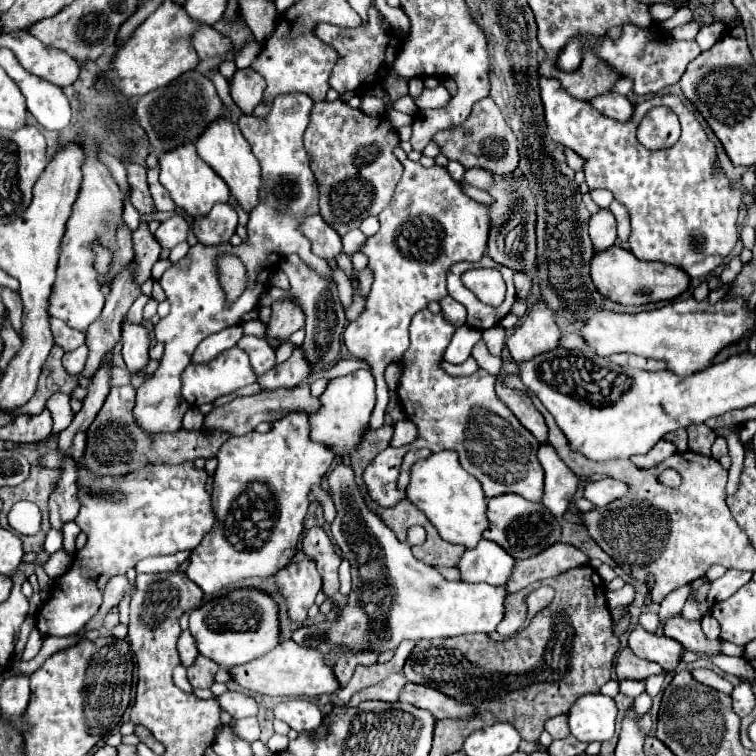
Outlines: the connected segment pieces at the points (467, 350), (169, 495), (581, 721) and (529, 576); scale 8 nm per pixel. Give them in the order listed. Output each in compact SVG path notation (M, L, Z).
M459 326L451 344L445 350L445 360L451 364L465 362L471 356L471 348L477 344L479 338L481 338L481 332L477 332L475 328Z
M193 464L181 466L147 466L139 472L131 472L127 476L93 476L79 468L79 502L81 510L75 518L75 524L87 534L87 544L73 558L71 568L55 582L51 600L37 614L37 628L43 636L73 636L85 628L85 624L97 614L103 598L105 584L111 576L125 574L127 568L135 566L139 560L147 556L163 556L175 554L181 550L195 548L203 536L213 526L213 510L211 496L205 490L207 474L205 470L197 470Z
M603 694L581 696L569 712L571 734L581 742L605 742L615 734L617 706Z
M553 544L549 550L529 558L529 560L517 560L513 566L513 572L509 576L509 582L505 584L505 590L509 594L519 592L527 588L533 582L559 576L561 572L567 572L573 566L587 564L587 556L569 544Z

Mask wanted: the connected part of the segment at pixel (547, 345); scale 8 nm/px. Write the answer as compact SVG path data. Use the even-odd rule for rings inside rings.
M539 300L531 306L521 326L507 338L507 348L513 360L529 360L541 352L557 348L559 328L553 320L553 310L545 300Z

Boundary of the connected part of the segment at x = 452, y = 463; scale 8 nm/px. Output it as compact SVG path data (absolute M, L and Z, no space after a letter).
M443 450L431 454L427 460L419 460L411 470L407 498L425 512L425 516L433 522L439 534L451 544L475 548L481 540L481 534L489 526L487 500L481 482L475 480L475 476L467 474L465 468L461 468L457 460L457 452Z

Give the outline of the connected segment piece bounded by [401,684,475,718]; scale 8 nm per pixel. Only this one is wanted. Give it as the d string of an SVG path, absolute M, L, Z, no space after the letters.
M405 684L401 690L401 702L423 708L435 718L469 718L475 714L471 704L459 704L449 696L421 684Z

